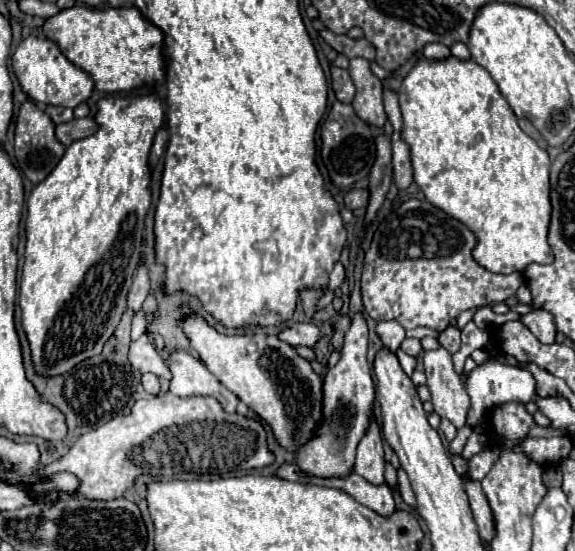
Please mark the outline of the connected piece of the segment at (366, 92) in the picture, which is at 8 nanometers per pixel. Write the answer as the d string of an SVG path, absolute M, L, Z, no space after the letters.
M352 59L348 71L356 85L356 97L352 101L356 115L368 125L384 127L386 111L382 105L382 81L370 71L370 61Z

